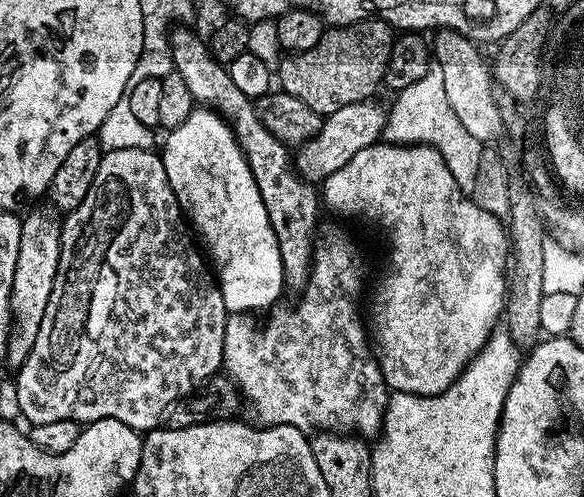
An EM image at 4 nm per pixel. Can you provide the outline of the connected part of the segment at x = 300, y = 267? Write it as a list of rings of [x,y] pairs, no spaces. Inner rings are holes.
[[[176,24],[167,34],[174,72],[179,73],[181,79],[185,79],[189,95],[193,95],[196,103],[203,107],[214,107],[234,129],[241,151],[247,157],[249,167],[253,171],[257,191],[261,191],[261,199],[265,203],[273,235],[277,235],[277,247],[281,251],[283,284],[288,290],[302,291],[306,289],[311,274],[313,238],[320,224],[320,194],[316,186],[307,181],[296,169],[292,150],[283,145],[281,139],[277,139],[277,135],[269,132],[265,123],[261,123],[259,112],[255,109],[255,101],[235,86],[227,65],[216,61],[211,55],[208,42],[204,38],[202,41],[189,28],[191,27],[186,24]]]

